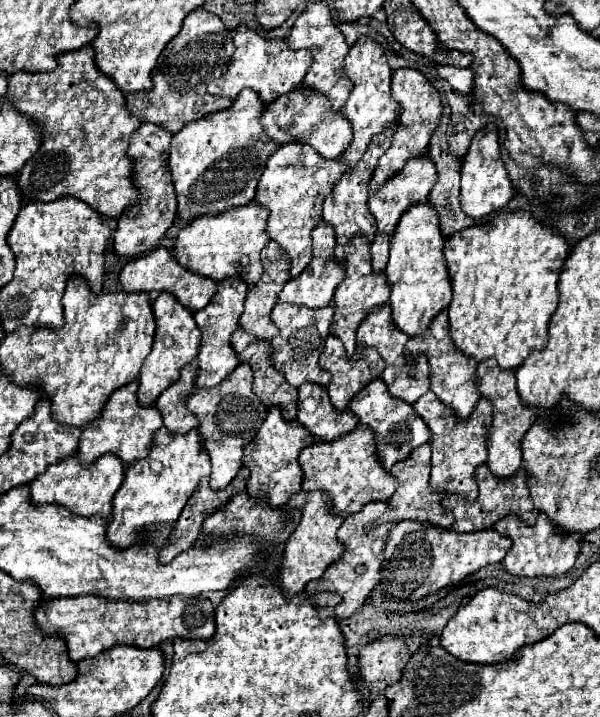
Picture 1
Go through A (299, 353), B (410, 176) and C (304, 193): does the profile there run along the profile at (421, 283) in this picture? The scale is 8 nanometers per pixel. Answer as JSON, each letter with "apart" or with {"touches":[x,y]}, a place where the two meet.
{"A":"apart","B":{"touches":[395,227]},"C":"apart"}

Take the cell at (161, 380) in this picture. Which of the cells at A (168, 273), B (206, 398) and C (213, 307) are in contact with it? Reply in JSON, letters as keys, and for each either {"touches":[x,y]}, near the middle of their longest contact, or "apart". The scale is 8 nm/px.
{"A":{"touches":[178,301]},"B":"apart","C":{"touches":[200,335]}}

